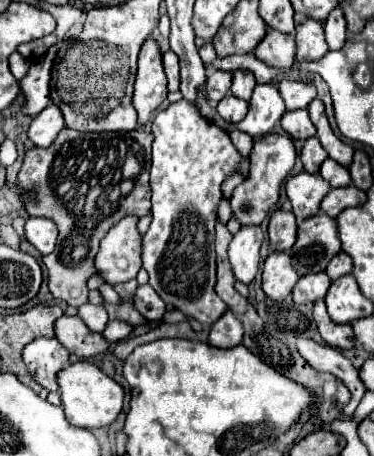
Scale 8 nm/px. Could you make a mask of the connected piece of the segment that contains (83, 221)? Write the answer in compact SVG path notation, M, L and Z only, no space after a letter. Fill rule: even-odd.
M65 127L59 137L53 141L51 147L47 149L29 149L25 153L25 161L23 161L23 167L19 171L19 181L17 185L21 187L23 193L29 193L31 191L31 199L25 203L25 209L29 215L41 215L41 217L47 217L51 221L57 223L59 227L59 239L57 239L57 247L51 255L43 257L43 263L45 267L49 269L49 291L53 293L53 297L57 299L63 299L67 301L69 305L83 305L87 303L87 281L89 277L95 275L95 255L99 251L99 241L107 235L107 231L111 229L111 225L115 225L119 219L123 219L125 215L135 215L135 217L143 217L143 215L149 215L151 213L151 189L149 189L149 167L151 167L151 143L153 143L153 137L151 133L145 133L141 129L133 129L133 131L123 131L123 133L81 133L81 131L73 131L69 127ZM123 185L131 185L131 189L127 193L123 193Z

